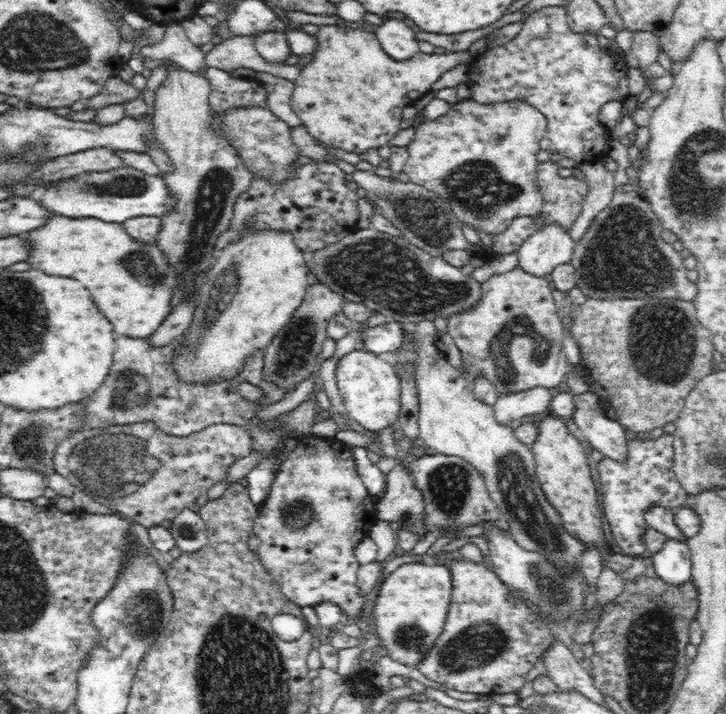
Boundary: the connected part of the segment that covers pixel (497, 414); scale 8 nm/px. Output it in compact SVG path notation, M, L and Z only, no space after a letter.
M540 387L518 394L498 395L493 404L494 419L500 426L515 426L520 418L537 417L548 410L552 394Z

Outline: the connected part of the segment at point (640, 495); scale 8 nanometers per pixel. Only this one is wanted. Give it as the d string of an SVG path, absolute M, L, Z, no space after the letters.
M663 433L655 439L629 439L627 447L628 454L623 461L602 457L596 470L600 479L604 518L610 524L614 542L625 555L637 557L647 549L643 536L649 524L644 512L658 504L675 511L691 500L673 471L673 435Z

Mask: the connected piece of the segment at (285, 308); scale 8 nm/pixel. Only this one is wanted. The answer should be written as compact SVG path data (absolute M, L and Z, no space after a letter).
M250 227L245 229L245 232L234 242L230 242L228 246L222 248L216 255L214 264L211 266L210 271L206 274L206 279L202 284L199 292L199 300L196 302L195 311L193 314L192 322L187 328L195 337L196 346L194 347L194 355L196 360L192 362L189 360L186 364L183 364L181 368L176 366L176 362L172 362L172 369L176 370L176 374L186 380L186 382L200 382L200 384L210 384L210 380L214 382L220 382L220 380L230 380L234 376L238 376L240 372L245 368L246 362L249 360L248 356L253 354L256 350L264 350L269 342L274 338L275 334L278 334L282 330L285 324L292 318L292 314L296 312L296 309L300 306L301 302L307 294L308 285L306 283L306 275L309 272L307 261L304 260L302 255L303 249L298 248L295 245L292 233L288 231L259 231L258 233L252 233Z

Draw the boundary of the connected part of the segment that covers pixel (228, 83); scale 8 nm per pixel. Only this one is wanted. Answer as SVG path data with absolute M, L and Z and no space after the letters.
M212 67L205 68L202 76L211 85L209 104L217 116L233 107L268 108L267 90L256 78L234 78L228 71Z

